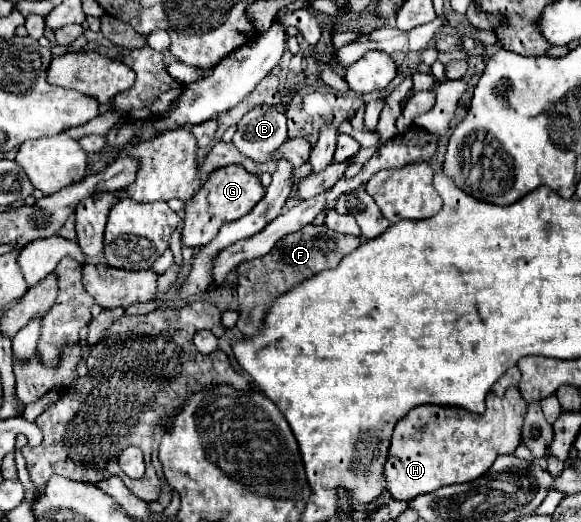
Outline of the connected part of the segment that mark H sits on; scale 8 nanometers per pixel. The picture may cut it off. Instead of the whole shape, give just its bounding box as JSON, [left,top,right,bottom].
[386,387,528,501]

